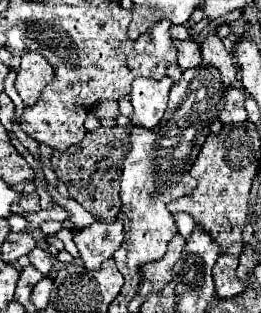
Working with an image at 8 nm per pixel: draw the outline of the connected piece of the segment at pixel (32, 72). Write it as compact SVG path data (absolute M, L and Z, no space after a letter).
M24 52L22 64L16 78L16 90L20 98L24 100L24 106L34 106L40 92L46 84L50 84L54 78L52 66L38 54L38 52Z

